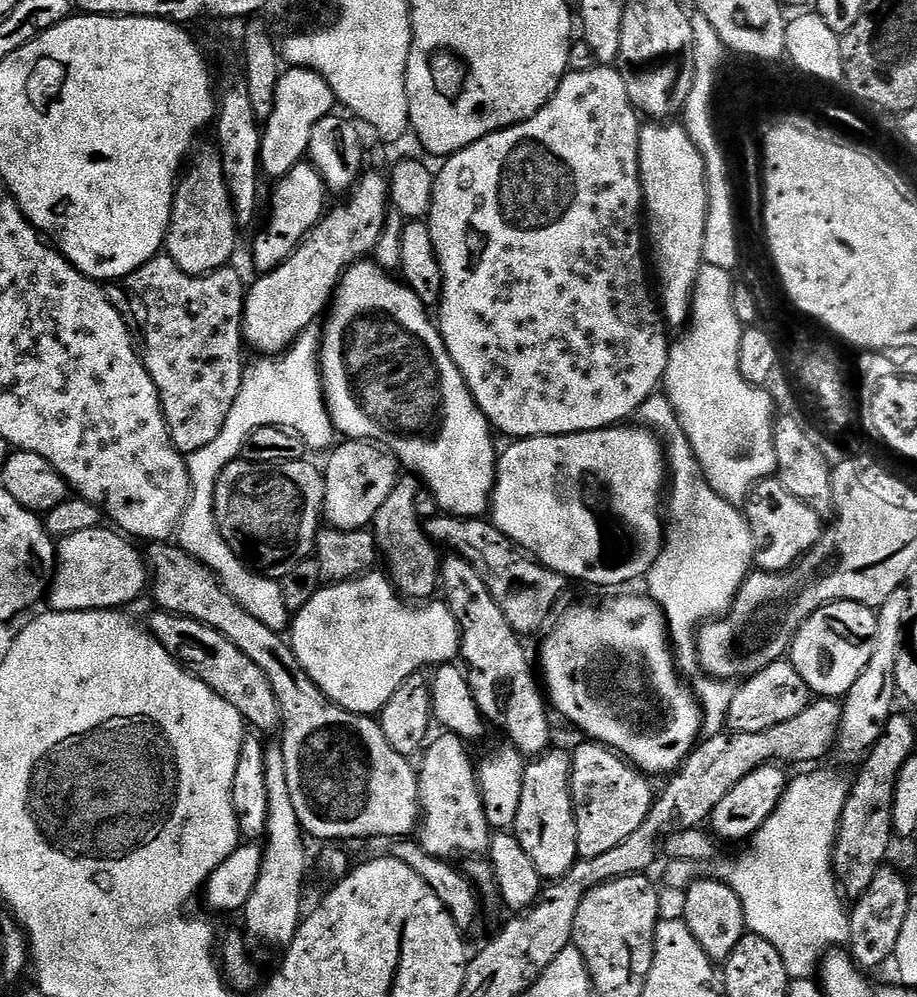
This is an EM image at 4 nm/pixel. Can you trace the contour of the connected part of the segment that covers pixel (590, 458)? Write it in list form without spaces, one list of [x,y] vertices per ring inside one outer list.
[[[613,426],[565,436],[529,436],[517,439],[508,449],[499,453],[496,462],[496,484],[490,493],[490,520],[496,528],[516,543],[516,547],[535,558],[545,568],[567,576],[569,581],[597,584],[600,588],[616,590],[619,584],[647,577],[664,545],[665,521],[662,519],[662,497],[666,492],[666,448],[655,431],[647,426]]]

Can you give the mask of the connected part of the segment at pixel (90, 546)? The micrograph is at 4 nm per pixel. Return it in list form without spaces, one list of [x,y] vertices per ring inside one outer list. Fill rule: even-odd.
[[[101,526],[94,530],[81,530],[78,534],[70,534],[59,541],[56,550],[56,571],[52,574],[52,582],[46,593],[46,600],[53,612],[95,612],[97,610],[120,610],[123,604],[132,604],[140,595],[145,595],[150,584],[150,568],[145,557],[135,548],[129,537]]]

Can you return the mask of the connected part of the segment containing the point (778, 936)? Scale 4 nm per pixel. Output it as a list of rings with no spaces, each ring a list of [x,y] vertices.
[[[812,772],[797,780],[789,779],[778,806],[733,864],[730,857],[723,855],[707,863],[668,860],[665,882],[679,890],[687,889],[703,876],[729,884],[742,902],[745,929],[751,935],[766,938],[782,954],[792,980],[813,979],[825,953],[850,941],[850,915],[832,872],[836,828],[840,825],[849,787],[849,781],[836,772]]]

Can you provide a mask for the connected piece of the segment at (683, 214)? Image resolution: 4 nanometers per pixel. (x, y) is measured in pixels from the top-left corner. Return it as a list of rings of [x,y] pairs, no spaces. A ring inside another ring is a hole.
[[[680,122],[645,123],[640,130],[638,158],[646,236],[654,257],[654,276],[660,279],[658,303],[669,329],[680,330],[690,319],[692,291],[700,265],[705,263],[703,242],[708,221],[708,176],[704,173],[704,159]]]

